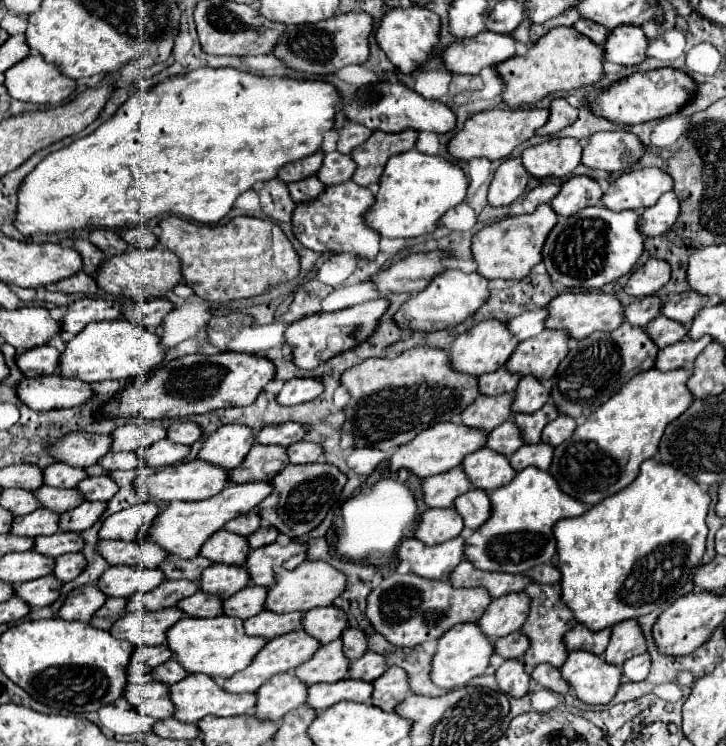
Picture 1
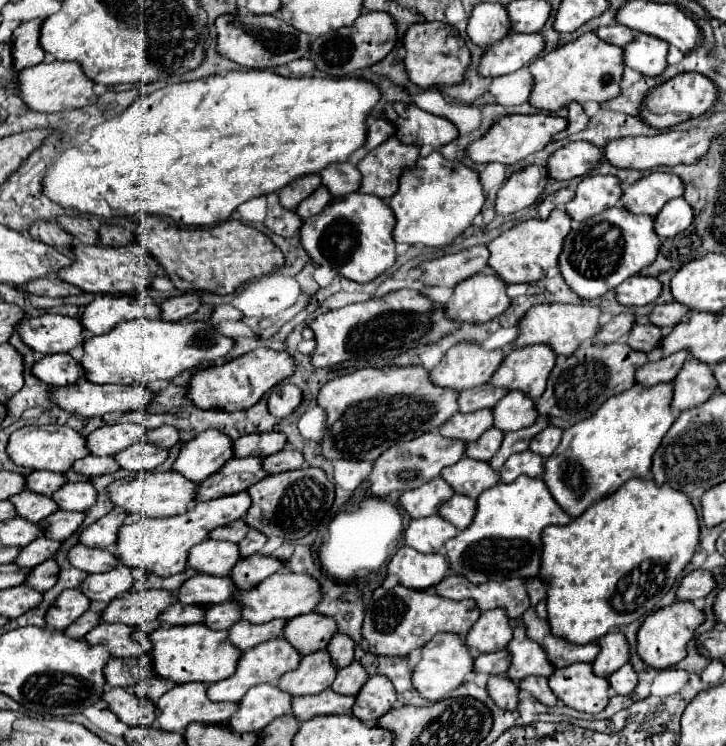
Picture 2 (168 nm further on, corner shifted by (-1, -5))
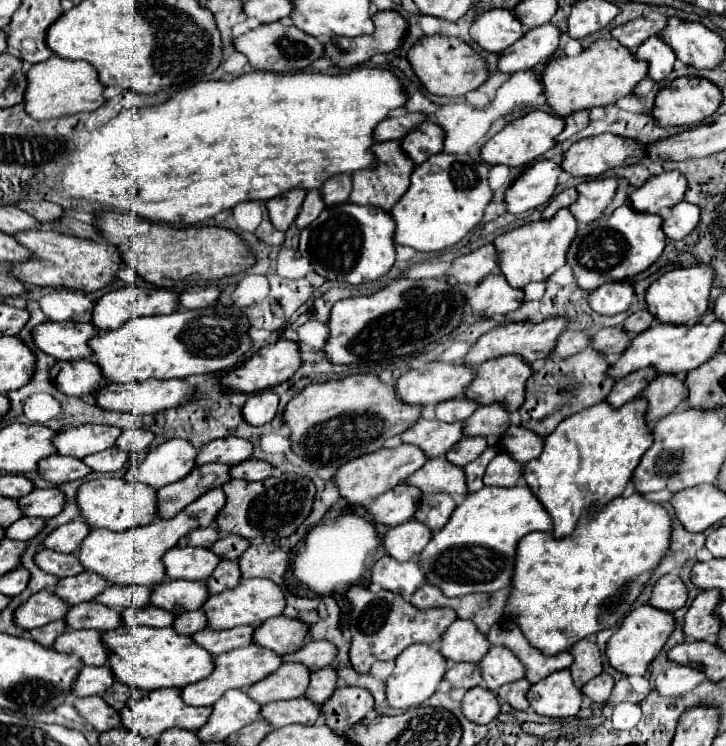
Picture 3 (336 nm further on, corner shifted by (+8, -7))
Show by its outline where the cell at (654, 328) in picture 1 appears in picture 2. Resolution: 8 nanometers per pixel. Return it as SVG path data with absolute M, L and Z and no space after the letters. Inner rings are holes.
M635 323L633 329L627 335L627 345L633 347L635 351L643 351L643 353L651 353L657 349L659 341L663 337L663 331L651 323L647 325L639 325Z

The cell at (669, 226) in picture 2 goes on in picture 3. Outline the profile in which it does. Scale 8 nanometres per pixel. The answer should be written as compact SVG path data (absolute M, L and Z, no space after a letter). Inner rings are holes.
M678 203L672 207L670 217L664 219L662 223L662 231L668 239L682 239L686 237L700 221L700 209L692 203Z

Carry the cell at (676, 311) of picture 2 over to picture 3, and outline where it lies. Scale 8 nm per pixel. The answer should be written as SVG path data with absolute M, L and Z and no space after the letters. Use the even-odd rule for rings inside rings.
M638 311L638 313L632 313L632 315L624 321L624 329L626 329L628 333L638 335L638 333L646 331L654 321L656 321L656 317L654 317L650 311Z

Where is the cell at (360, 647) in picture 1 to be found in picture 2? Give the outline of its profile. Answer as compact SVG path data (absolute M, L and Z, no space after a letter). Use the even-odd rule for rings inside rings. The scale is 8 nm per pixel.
M335 635L329 641L329 647L325 649L331 657L331 663L341 669L345 665L349 665L353 661L353 653L355 653L355 643L347 637L347 635Z

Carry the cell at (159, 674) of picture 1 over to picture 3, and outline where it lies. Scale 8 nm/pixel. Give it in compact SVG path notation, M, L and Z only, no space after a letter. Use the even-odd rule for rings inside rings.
M114 681L114 685L102 695L104 699L106 699L106 703L110 703L116 711L120 711L120 709L124 709L126 705L128 705L128 701L134 701L136 697L140 697L138 695L138 691L136 689L128 689L128 685L124 685L122 681Z

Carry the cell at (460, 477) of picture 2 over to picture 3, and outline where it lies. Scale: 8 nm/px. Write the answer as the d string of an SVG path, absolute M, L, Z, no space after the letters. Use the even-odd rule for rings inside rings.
M444 455L432 457L422 469L418 469L408 483L420 487L424 493L448 493L466 497L466 473L462 467L446 461Z

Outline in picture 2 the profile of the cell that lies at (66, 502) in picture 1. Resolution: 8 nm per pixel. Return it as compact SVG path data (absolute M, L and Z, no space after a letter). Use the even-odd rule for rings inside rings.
M21 491L19 495L9 497L9 501L15 505L15 511L19 517L37 523L39 519L45 519L47 515L55 513L59 507L51 497L45 495L35 495L29 491Z

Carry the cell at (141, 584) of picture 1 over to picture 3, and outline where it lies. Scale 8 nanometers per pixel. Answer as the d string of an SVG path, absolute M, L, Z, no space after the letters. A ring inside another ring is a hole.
M84 571L80 575L60 579L60 585L56 587L56 595L62 597L70 605L78 605L78 603L96 599L100 593L104 593L104 589L108 585L110 583L104 577L100 577L92 571Z

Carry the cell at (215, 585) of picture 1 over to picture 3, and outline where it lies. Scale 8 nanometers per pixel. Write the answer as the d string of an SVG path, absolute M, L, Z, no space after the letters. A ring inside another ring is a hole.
M164 581L154 587L150 603L170 613L200 609L210 597L204 581Z

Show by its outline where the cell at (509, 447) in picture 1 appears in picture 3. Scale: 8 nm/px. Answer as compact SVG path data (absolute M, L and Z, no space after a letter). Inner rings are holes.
M464 437L446 453L446 459L454 465L464 467L474 459L478 459L486 447L488 447L488 439L484 437Z

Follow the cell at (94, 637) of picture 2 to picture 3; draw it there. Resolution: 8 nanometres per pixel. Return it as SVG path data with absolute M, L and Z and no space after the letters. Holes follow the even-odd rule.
M82 629L82 631L68 631L64 637L56 639L52 649L60 653L76 653L84 665L106 665L108 651L102 641L102 631L98 629Z

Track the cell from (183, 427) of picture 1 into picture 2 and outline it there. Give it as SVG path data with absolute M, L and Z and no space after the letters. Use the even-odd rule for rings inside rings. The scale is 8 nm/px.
M157 427L157 429L149 429L145 433L145 441L157 445L157 447L163 447L163 449L169 449L173 447L177 441L179 441L179 431L175 427Z

